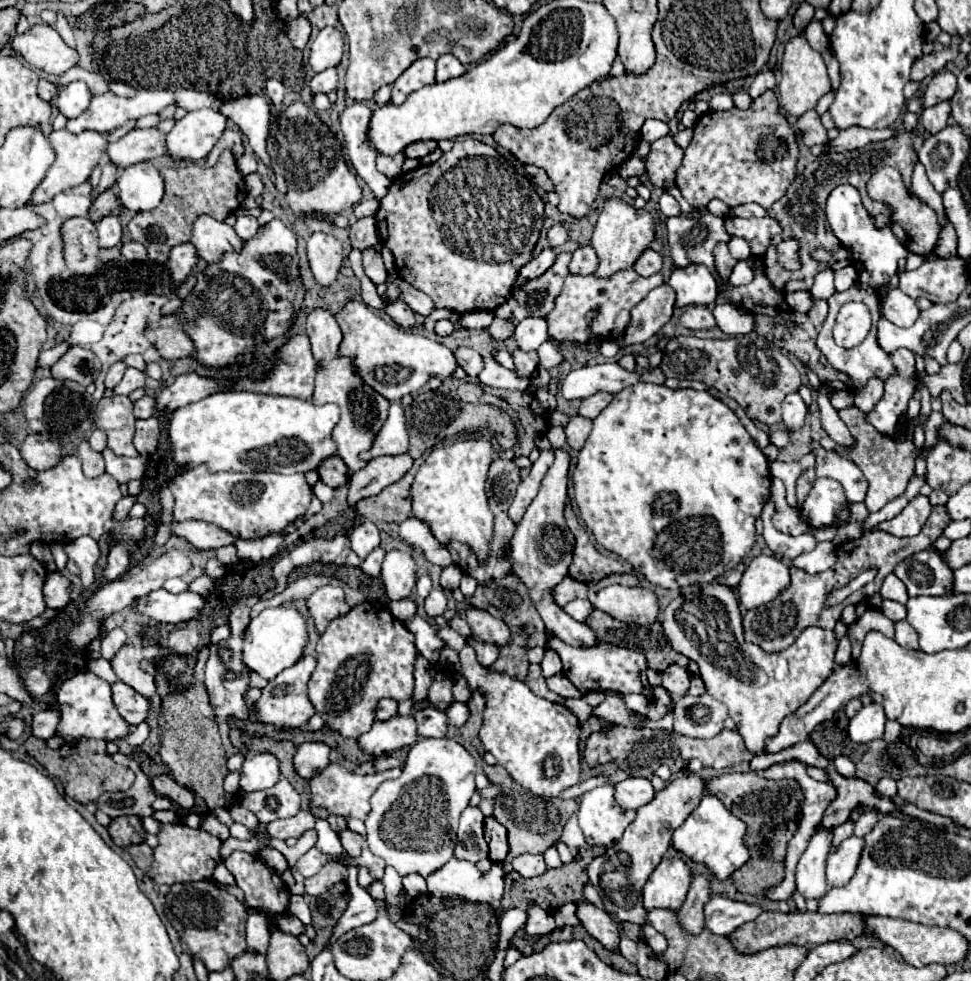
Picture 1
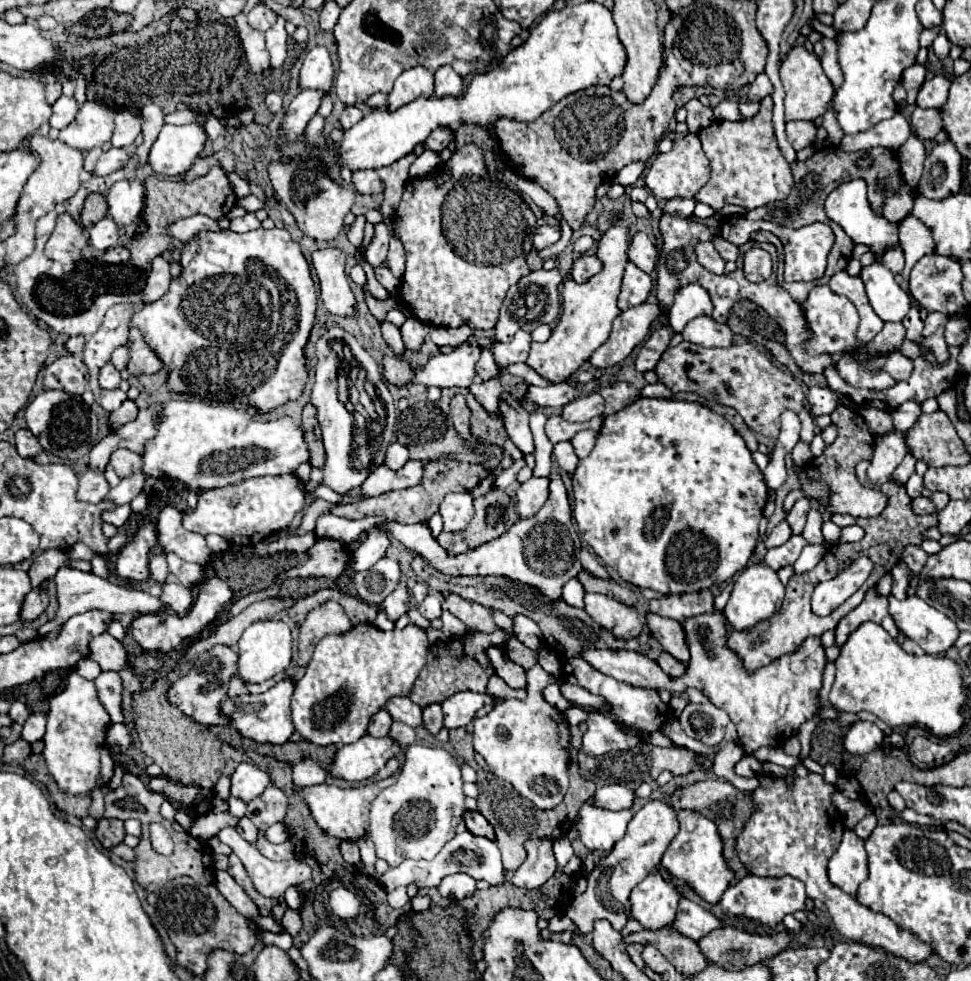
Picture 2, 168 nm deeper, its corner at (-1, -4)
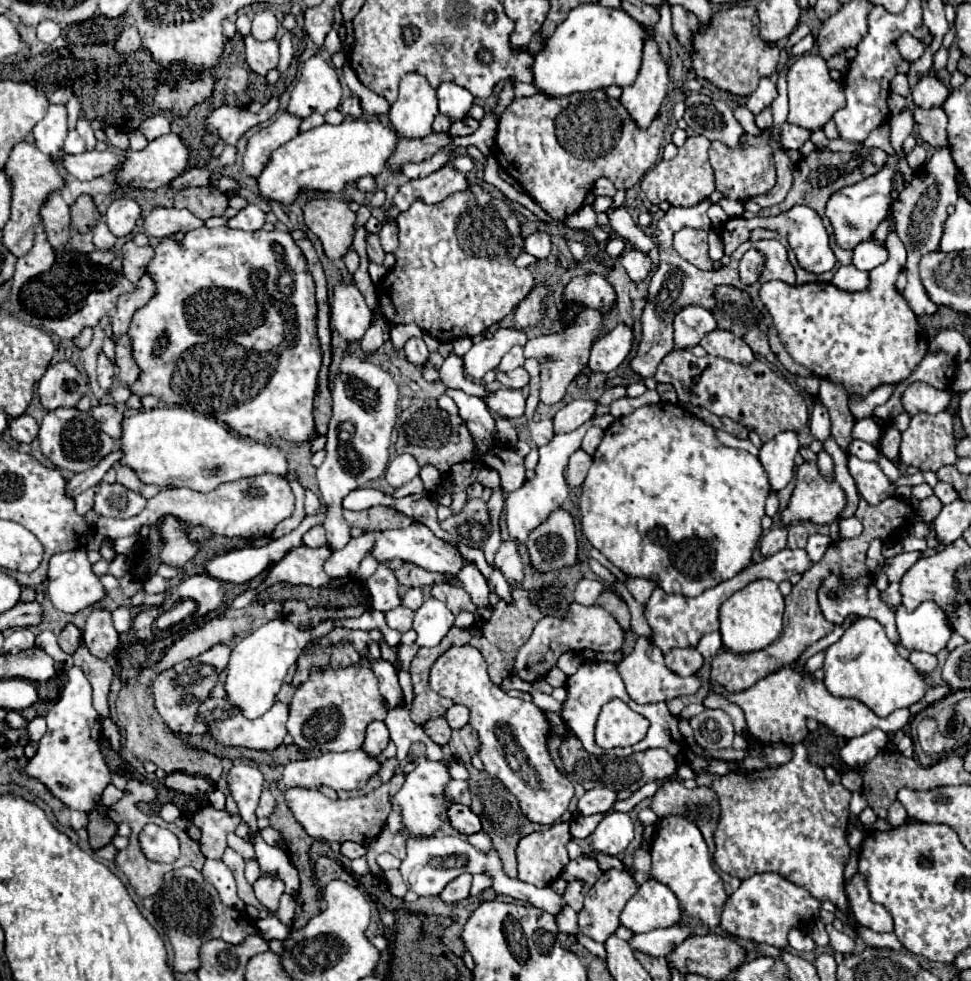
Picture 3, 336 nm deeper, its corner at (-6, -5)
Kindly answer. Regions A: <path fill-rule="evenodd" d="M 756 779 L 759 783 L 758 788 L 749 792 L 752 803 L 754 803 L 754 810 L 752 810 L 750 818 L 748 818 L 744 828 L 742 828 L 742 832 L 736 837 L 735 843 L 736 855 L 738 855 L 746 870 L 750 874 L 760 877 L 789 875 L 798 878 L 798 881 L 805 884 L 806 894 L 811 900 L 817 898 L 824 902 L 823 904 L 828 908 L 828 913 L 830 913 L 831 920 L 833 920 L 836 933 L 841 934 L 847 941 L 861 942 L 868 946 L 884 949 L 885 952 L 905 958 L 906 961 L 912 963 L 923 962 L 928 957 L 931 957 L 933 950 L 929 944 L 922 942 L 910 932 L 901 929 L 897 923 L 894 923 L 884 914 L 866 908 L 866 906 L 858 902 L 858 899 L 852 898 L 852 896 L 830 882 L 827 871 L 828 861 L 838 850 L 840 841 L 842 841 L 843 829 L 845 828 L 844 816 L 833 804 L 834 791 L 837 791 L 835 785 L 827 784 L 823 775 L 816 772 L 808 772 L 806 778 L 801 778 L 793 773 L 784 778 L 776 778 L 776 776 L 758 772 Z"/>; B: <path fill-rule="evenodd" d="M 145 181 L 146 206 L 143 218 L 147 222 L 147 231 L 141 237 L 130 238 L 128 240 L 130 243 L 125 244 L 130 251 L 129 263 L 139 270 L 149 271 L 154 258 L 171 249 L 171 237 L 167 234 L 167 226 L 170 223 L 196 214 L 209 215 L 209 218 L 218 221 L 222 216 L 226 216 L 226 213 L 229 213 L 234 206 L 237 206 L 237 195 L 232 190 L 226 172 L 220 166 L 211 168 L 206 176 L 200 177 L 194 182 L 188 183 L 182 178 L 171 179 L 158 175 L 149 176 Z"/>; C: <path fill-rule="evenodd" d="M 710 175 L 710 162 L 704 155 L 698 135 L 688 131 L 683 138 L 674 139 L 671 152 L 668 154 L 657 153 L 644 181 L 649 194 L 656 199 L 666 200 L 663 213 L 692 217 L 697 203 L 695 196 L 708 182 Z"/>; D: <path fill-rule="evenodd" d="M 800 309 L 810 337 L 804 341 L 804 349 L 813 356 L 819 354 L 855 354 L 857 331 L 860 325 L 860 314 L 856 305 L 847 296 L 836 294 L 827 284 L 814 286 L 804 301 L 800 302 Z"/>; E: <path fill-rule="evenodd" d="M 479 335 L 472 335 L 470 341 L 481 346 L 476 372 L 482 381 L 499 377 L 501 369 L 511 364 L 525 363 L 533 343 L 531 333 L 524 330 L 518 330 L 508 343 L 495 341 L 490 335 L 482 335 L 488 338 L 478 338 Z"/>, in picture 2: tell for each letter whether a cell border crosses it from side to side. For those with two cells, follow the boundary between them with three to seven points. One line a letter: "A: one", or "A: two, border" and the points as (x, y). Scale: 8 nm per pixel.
A: one
B: one
C: two, border (694, 197), (672, 197), (666, 201)
D: one
E: two, border (481, 349), (485, 348), (492, 354), (495, 363), (500, 369)

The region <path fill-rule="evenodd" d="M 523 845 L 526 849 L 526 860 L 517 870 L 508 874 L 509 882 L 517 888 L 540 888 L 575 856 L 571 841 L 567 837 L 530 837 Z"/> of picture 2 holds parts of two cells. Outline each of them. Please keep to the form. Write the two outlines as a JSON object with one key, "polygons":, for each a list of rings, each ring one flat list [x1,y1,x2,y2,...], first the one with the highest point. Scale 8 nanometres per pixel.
{"polygons":[[[530,837,523,845,526,849,526,860,517,870,508,874,508,880,517,888,540,888,559,871,554,857,553,839]],[[567,837,553,839,554,857,559,868,563,868,568,860,575,856,571,841]]]}

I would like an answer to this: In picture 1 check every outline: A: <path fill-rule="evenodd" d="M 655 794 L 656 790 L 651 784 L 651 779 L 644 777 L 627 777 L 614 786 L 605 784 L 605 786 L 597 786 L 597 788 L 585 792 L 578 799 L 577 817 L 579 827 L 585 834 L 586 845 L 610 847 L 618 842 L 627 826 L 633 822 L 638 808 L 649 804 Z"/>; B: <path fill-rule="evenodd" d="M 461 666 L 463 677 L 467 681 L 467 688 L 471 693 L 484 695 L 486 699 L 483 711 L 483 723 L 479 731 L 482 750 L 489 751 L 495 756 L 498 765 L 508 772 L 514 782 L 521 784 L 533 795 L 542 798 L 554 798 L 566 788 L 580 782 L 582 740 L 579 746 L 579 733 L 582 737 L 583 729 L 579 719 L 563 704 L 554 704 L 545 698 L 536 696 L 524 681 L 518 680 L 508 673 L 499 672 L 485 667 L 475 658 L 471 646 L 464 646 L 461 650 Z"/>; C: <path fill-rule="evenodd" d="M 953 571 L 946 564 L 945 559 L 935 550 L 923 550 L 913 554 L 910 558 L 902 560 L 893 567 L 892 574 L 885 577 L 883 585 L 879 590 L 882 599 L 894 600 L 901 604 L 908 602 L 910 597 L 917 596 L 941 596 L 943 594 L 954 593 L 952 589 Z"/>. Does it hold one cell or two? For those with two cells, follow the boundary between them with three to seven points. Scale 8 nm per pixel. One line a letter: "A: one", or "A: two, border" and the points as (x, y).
A: two, border (614, 786), (616, 801), (625, 809), (629, 808), (635, 811)
B: one
C: two, border (892, 574), (903, 583), (909, 597)

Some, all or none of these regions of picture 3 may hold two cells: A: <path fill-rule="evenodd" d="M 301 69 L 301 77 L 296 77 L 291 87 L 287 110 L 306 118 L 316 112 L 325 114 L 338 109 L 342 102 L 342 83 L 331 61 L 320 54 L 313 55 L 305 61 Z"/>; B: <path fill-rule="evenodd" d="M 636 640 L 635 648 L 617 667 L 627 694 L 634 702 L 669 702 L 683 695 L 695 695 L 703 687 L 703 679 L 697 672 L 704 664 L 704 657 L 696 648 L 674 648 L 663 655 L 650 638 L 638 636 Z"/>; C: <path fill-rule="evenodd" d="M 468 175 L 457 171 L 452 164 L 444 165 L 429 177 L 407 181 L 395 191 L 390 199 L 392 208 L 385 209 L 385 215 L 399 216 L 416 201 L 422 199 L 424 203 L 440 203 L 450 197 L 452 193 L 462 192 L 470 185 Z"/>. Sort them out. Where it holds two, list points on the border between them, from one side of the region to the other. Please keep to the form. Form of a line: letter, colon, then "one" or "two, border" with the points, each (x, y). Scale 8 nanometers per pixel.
A: one
B: two, border (663, 655), (664, 664), (676, 674), (686, 676), (696, 673)
C: one

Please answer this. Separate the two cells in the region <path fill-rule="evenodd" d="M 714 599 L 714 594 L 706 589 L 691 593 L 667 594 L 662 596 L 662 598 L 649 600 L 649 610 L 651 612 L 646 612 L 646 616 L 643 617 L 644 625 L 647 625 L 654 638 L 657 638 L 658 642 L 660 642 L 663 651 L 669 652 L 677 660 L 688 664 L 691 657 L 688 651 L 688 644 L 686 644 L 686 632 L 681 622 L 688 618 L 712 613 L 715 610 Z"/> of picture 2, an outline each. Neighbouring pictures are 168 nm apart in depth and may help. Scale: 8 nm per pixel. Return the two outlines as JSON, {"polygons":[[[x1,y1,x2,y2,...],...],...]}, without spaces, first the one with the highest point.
{"polygons":[[[708,589,683,594,667,594,662,598,649,600,649,610,666,619,684,622,688,618,712,613,715,610,714,599,714,594]],[[652,611,646,612,646,616,643,618,644,625,647,625,654,638,660,642,663,651,669,652,677,660,688,664,691,657,688,644,686,644,686,632,681,622,658,616]]]}

